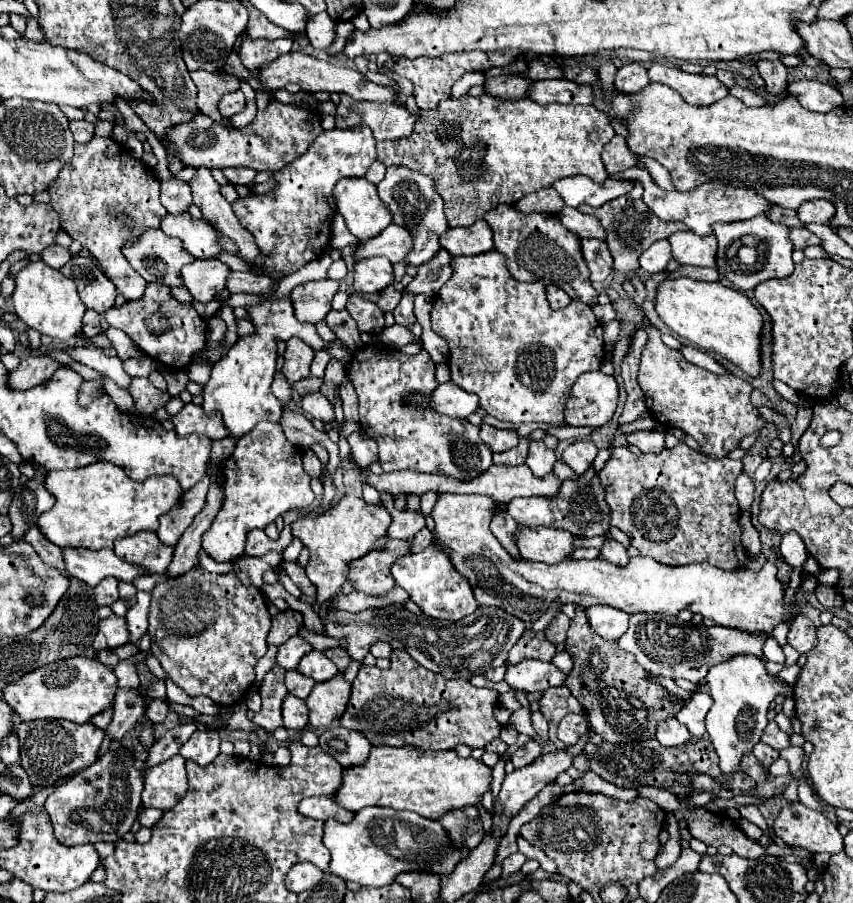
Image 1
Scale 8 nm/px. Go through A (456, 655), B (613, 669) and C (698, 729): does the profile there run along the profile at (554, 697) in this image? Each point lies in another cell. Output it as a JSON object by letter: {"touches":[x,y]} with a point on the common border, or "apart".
{"A":"apart","B":{"touches":[574,696]},"C":"apart"}

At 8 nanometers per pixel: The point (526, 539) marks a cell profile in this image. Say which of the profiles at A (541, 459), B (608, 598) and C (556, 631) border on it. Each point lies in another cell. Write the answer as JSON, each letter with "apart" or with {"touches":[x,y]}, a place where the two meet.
{"A":"apart","B":{"touches":[545,562]},"C":"apart"}

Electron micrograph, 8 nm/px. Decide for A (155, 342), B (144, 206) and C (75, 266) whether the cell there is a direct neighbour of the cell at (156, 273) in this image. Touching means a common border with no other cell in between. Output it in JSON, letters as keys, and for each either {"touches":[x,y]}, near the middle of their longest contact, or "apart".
{"A":{"touches":[159,283]},"B":{"touches":[128,261]},"C":"apart"}

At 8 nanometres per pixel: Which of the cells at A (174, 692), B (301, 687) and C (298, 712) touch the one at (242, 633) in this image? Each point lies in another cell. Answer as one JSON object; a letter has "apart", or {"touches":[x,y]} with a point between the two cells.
{"A":{"touches":[176,683]},"B":"apart","C":"apart"}

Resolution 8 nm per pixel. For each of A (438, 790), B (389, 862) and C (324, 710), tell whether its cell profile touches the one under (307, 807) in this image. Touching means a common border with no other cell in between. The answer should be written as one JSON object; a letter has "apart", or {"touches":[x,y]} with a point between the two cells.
{"A":{"touches":[342,805]},"B":{"touches":[341,821]},"C":"apart"}

